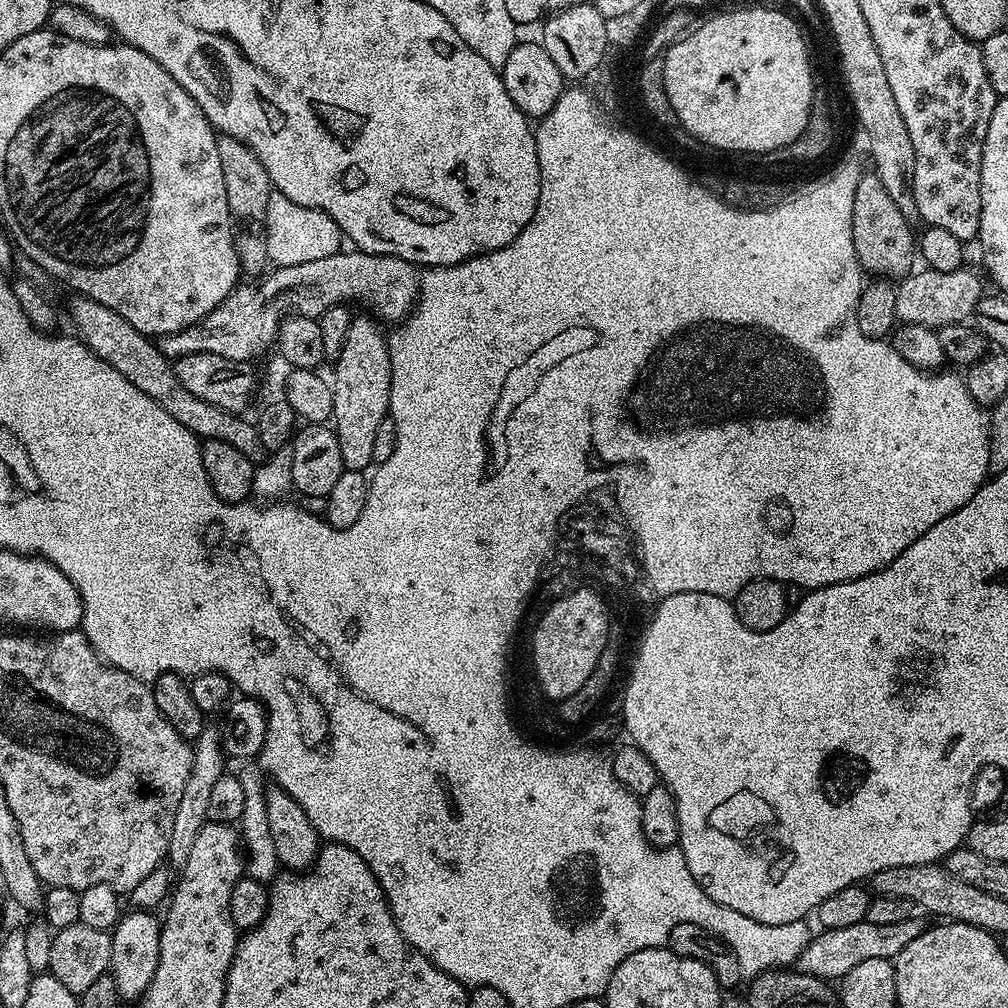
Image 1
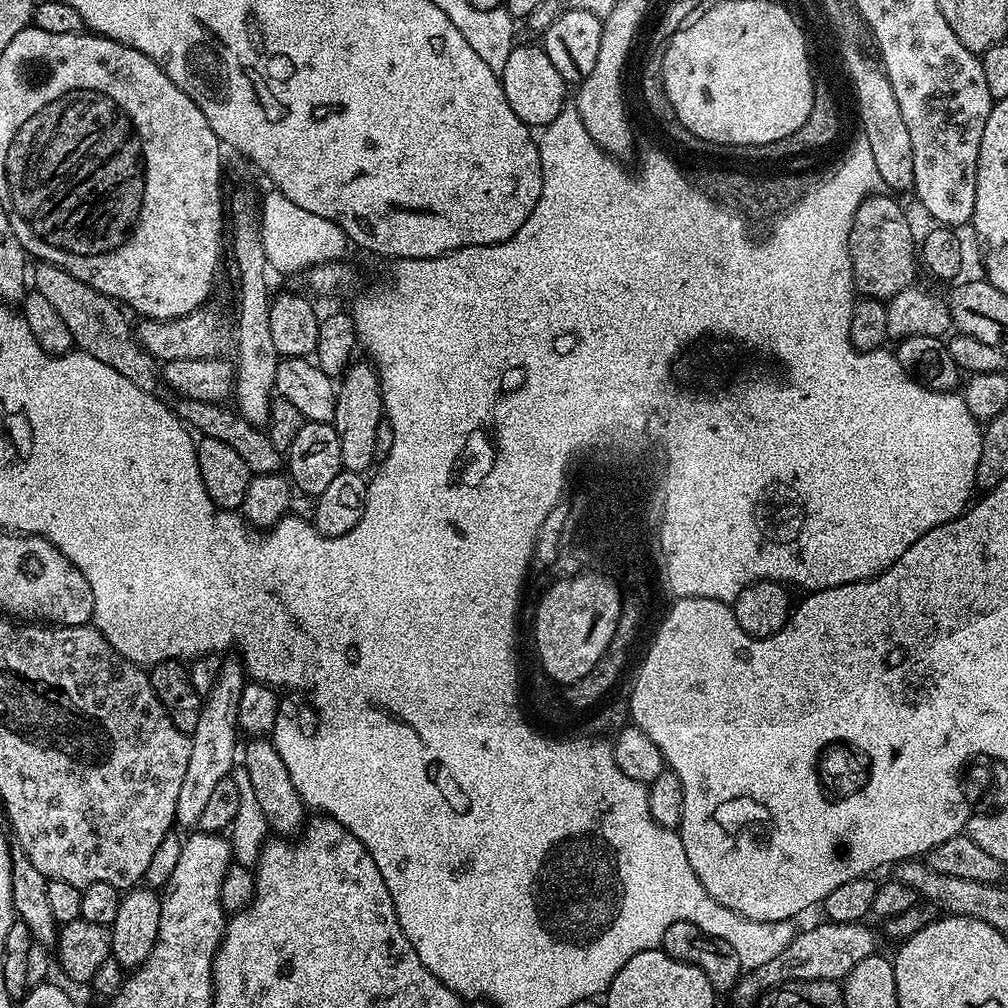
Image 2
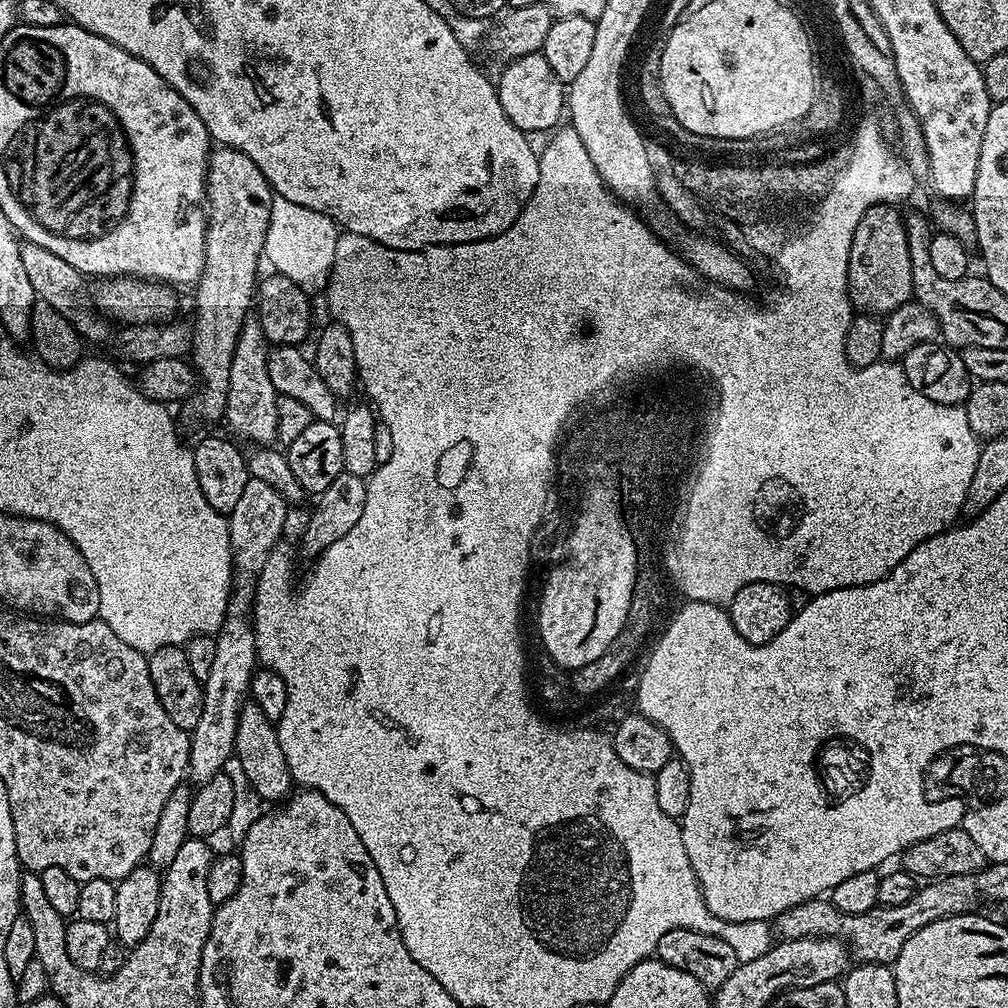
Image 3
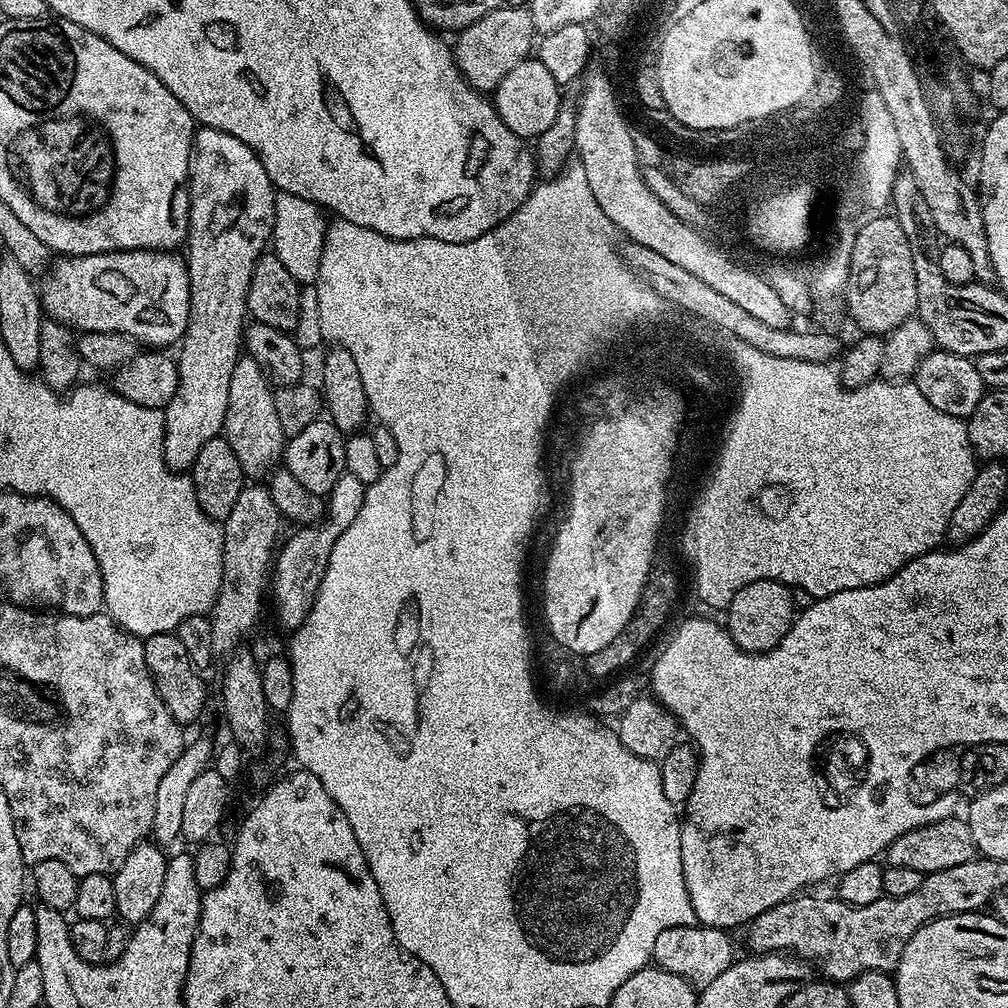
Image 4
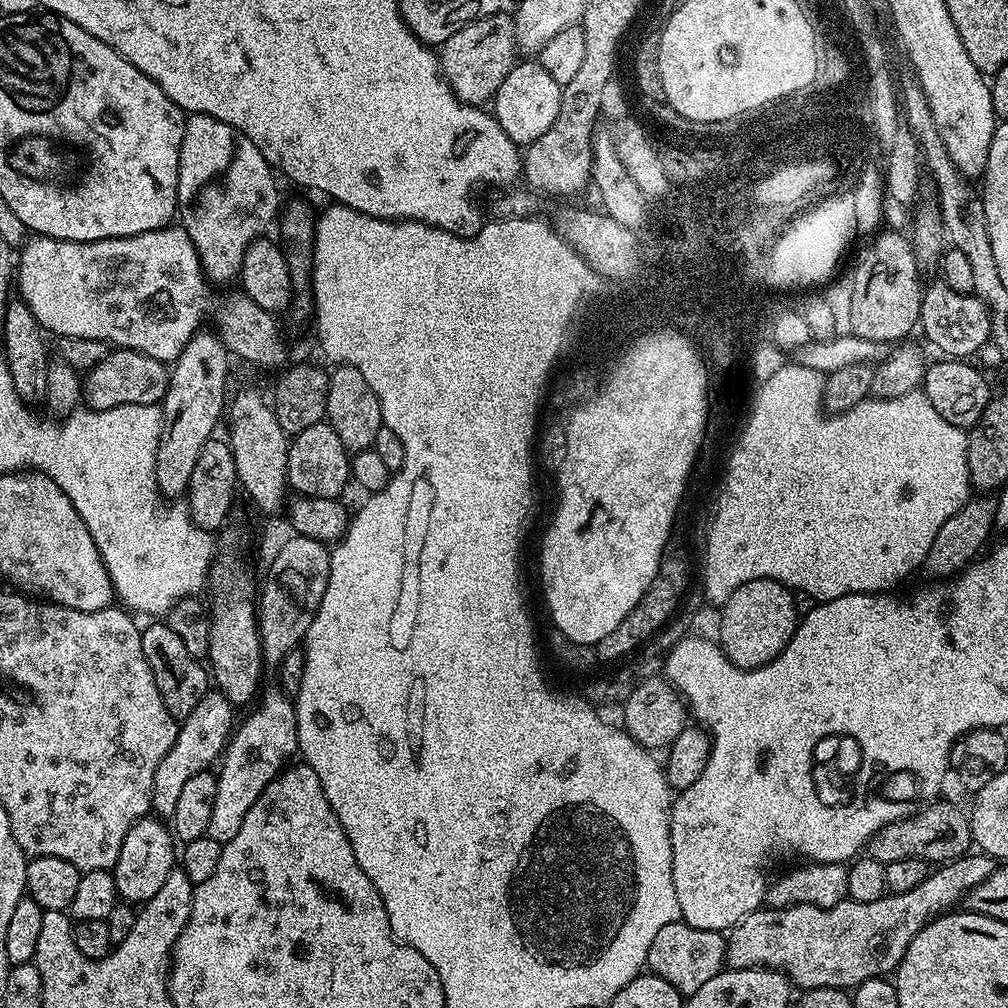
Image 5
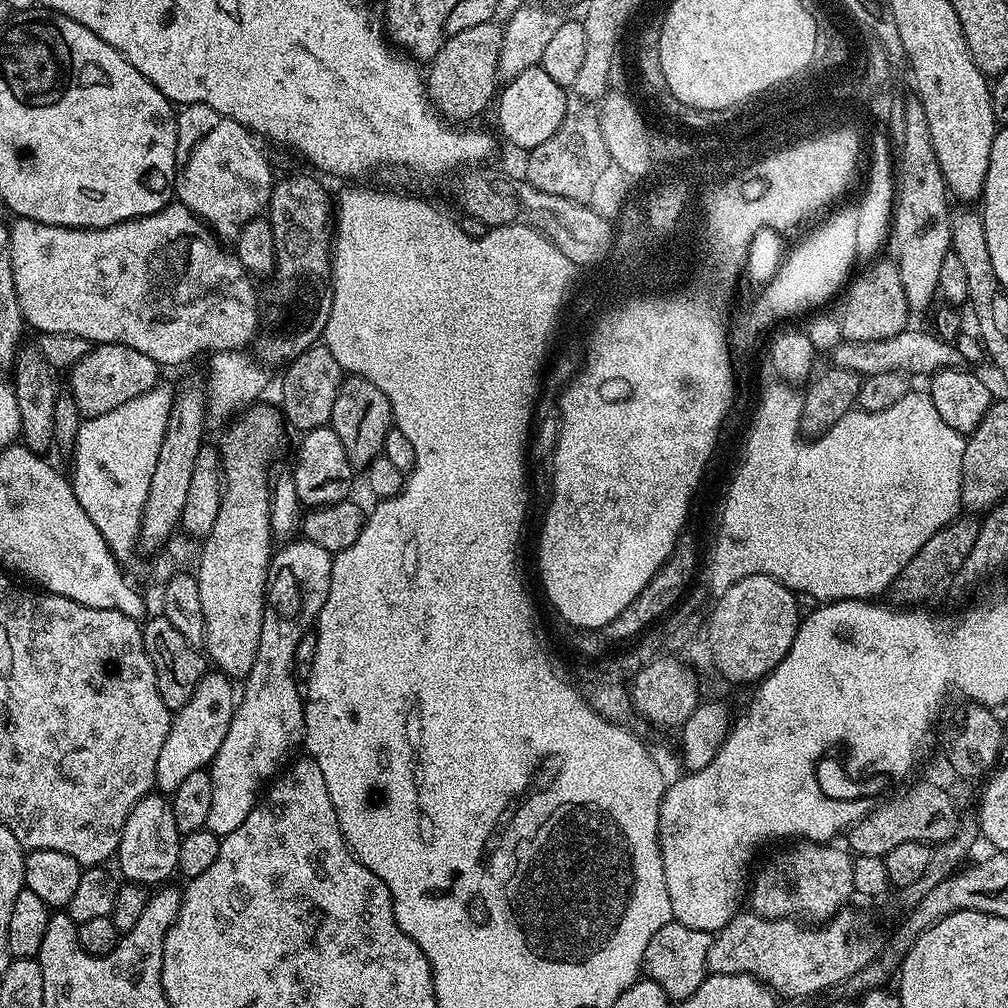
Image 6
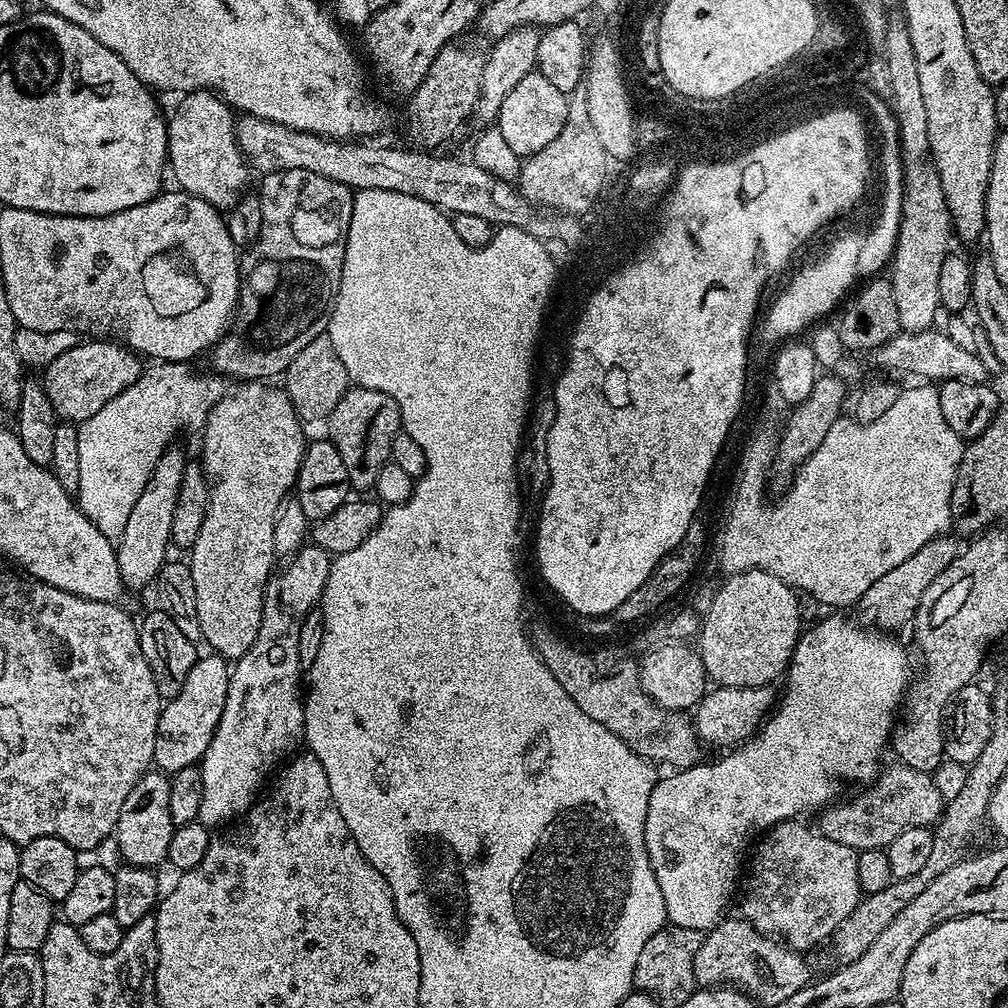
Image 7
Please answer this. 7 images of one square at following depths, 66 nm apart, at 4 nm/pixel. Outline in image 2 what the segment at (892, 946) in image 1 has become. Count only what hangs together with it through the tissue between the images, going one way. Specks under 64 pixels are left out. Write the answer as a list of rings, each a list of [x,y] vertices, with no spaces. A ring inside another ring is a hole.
[[[823,922],[817,928],[808,928],[797,931],[796,936],[790,942],[790,946],[786,950],[782,950],[782,954],[778,954],[778,958],[774,958],[771,962],[766,962],[766,966],[758,966],[751,970],[745,971],[740,979],[736,982],[734,989],[734,997],[740,1004],[755,1005],[759,1001],[760,995],[770,988],[786,984],[790,980],[834,980],[843,981],[845,976],[850,974],[850,970],[854,970],[854,966],[858,966],[858,962],[862,962],[862,958],[870,958],[877,955],[876,936],[867,927],[867,923],[859,924],[834,924],[831,922]]]

